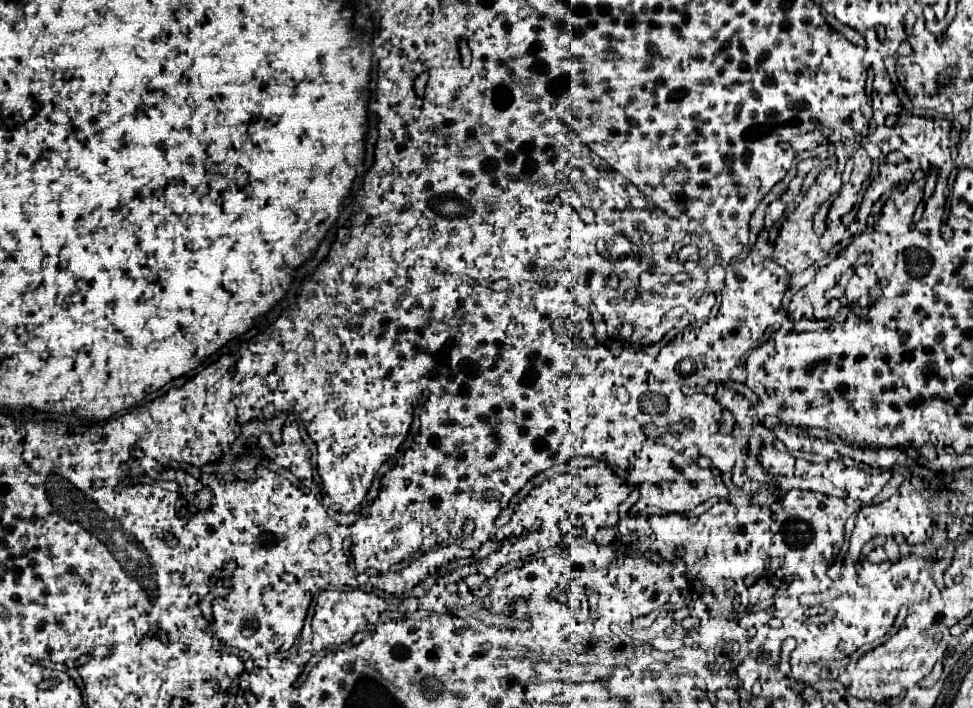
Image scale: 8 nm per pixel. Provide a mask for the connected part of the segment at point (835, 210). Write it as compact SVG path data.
M842 187L837 197L832 202L832 206L827 215L827 221L831 223L829 218L840 217L841 219L847 214L858 201L858 191L856 187Z

